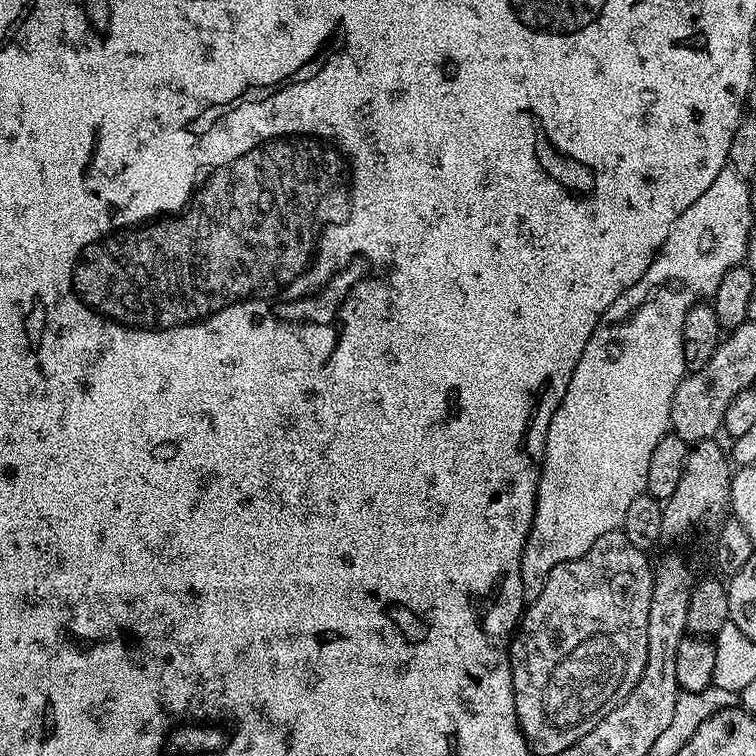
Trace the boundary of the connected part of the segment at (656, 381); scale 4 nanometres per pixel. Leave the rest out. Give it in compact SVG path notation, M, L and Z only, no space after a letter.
M730 166L724 168L722 174L718 174L718 178L714 178L710 190L706 190L706 194L702 194L702 198L698 198L698 202L694 202L694 206L690 206L690 210L682 213L678 222L674 222L666 242L661 246L660 253L652 259L652 265L648 267L646 274L642 274L642 278L638 278L638 282L634 282L634 286L630 286L630 290L626 290L621 296L614 298L614 302L608 307L606 314L602 314L602 318L594 326L594 330L590 334L590 342L586 342L586 350L582 350L582 358L578 358L578 366L574 366L570 386L566 386L566 394L562 398L558 410L554 410L554 414L550 418L546 446L544 447L544 464L540 467L540 485L536 491L536 509L530 526L530 534L526 538L526 546L522 550L522 558L520 559L525 601L531 602L534 598L538 598L538 594L542 594L542 586L546 586L546 578L550 574L550 570L554 570L554 566L558 566L558 562L576 559L583 549L598 542L598 538L602 538L602 534L617 531L624 523L630 502L634 502L634 498L641 496L647 489L646 470L650 470L650 454L654 454L654 446L658 446L658 442L662 442L662 438L669 435L672 426L674 394L686 375L682 326L688 309L693 304L701 303L705 298L715 296L725 274L731 268L743 265L748 255L748 240L754 235L754 228L752 228L752 196L744 184L747 184L745 177L737 174Z

